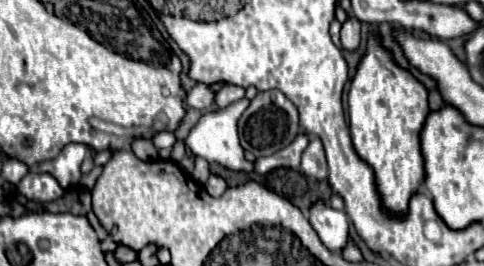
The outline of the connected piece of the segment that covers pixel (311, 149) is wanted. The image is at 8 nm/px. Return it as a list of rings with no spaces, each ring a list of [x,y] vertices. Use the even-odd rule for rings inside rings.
[[[310,136],[310,142],[302,154],[300,168],[308,178],[326,180],[326,176],[328,176],[326,156],[324,156],[324,148],[322,148],[322,142],[318,140],[318,136]]]

